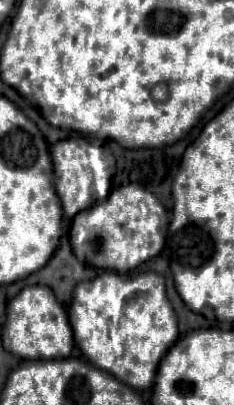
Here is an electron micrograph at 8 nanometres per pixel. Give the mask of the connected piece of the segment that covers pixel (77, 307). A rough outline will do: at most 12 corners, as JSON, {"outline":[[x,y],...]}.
{"outline":[[158,273],[74,287],[84,357],[152,387],[178,321]]}

